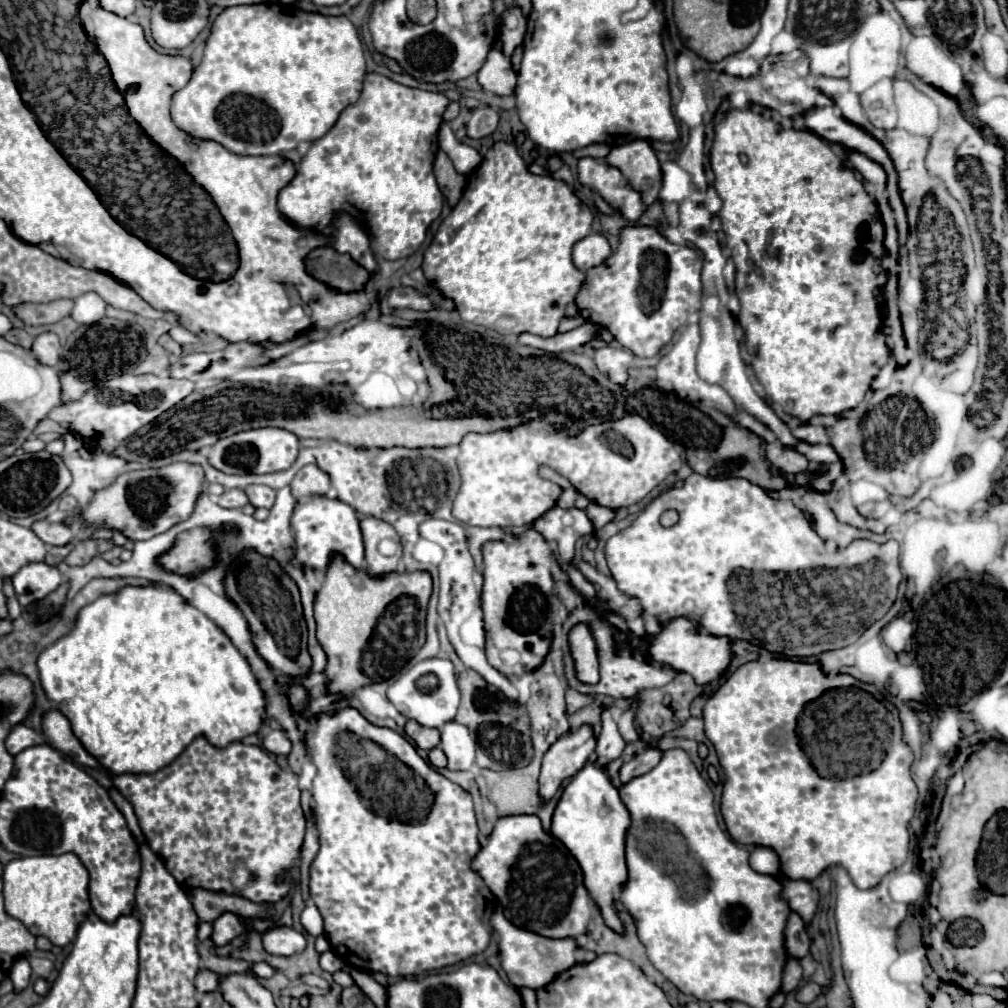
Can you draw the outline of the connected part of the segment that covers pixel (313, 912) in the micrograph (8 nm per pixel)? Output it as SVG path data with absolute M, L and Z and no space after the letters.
M312 902L306 904L306 908L304 908L302 916L300 916L300 922L306 928L306 932L310 932L312 936L320 936L324 932L324 928L322 928L322 916L320 916L318 908Z

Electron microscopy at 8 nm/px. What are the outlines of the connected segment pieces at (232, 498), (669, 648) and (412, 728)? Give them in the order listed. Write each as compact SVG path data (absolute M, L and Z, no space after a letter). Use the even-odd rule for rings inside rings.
M226 490L226 492L220 496L218 504L220 504L222 508L242 508L242 506L248 504L248 496L246 496L244 490Z
M676 618L668 626L662 626L660 632L654 638L642 638L640 652L646 654L652 660L658 660L662 664L670 664L674 670L688 672L694 676L696 684L708 684L712 680L718 680L724 676L732 662L730 652L730 638L718 638L710 634L702 634L688 618Z
M408 720L404 730L406 730L406 736L416 742L418 748L432 750L432 748L436 748L440 744L440 732L436 728L426 728L426 726L420 726L414 720Z

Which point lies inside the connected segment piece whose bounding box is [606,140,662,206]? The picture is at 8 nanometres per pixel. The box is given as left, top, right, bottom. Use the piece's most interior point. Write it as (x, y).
(637, 160)

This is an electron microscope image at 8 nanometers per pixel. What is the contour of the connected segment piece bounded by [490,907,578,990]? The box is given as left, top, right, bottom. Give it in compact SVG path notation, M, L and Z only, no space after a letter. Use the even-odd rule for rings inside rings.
M497 907L493 912L490 922L492 928L496 934L498 934L498 946L500 946L500 958L502 958L502 968L504 972L508 974L508 980L510 984L514 984L516 988L542 988L546 986L548 982L552 982L560 972L572 968L576 964L576 958L574 958L574 952L578 948L576 940L574 938L544 938L540 934L534 934L534 932L528 932L528 930L522 930L518 926L514 926L512 922L506 920L504 916L503 908ZM536 944L546 944L550 948L550 956L542 956L538 950L536 950Z

